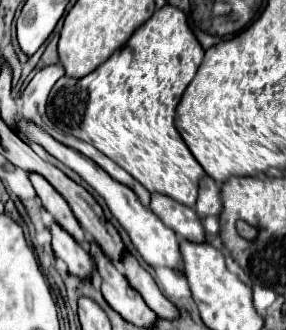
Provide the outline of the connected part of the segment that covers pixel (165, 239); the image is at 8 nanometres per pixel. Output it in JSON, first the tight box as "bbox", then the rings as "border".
{"bbox":[18,119,182,271],"border":[[[20,119],[20,133],[18,133],[18,137],[20,137],[22,141],[26,141],[28,145],[34,145],[34,143],[42,145],[50,155],[54,155],[56,159],[60,159],[62,163],[66,163],[66,165],[68,165],[70,169],[74,169],[88,185],[92,185],[92,187],[104,197],[104,201],[108,203],[112,215],[114,215],[114,217],[122,223],[122,227],[128,231],[128,235],[130,235],[130,239],[132,239],[132,243],[134,243],[134,247],[136,247],[136,251],[142,255],[142,259],[144,259],[148,265],[152,265],[152,267],[168,267],[168,269],[178,269],[178,271],[182,271],[182,253],[180,253],[180,239],[178,239],[178,235],[176,235],[172,229],[168,229],[148,207],[144,207],[144,205],[138,201],[138,197],[136,197],[126,185],[120,185],[118,181],[114,181],[114,179],[112,179],[104,169],[100,169],[90,157],[84,157],[84,155],[80,155],[78,151],[68,149],[66,145],[60,145],[60,141],[56,141],[54,137],[50,137],[48,133],[44,133],[44,129],[40,129],[38,125],[32,125],[32,121]]]}

